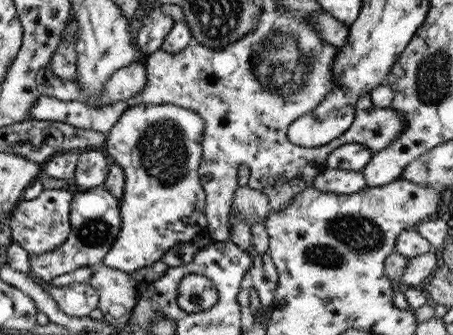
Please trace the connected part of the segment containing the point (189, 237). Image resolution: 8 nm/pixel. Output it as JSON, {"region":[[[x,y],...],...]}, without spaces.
{"region":[[[141,103],[139,106],[127,108],[121,114],[121,118],[108,132],[106,145],[103,147],[110,161],[119,164],[125,176],[120,202],[121,231],[112,248],[103,257],[105,266],[135,274],[137,270],[159,262],[173,246],[187,245],[197,236],[208,234],[206,195],[198,174],[202,158],[203,131],[205,122],[199,114],[175,104]]]}

